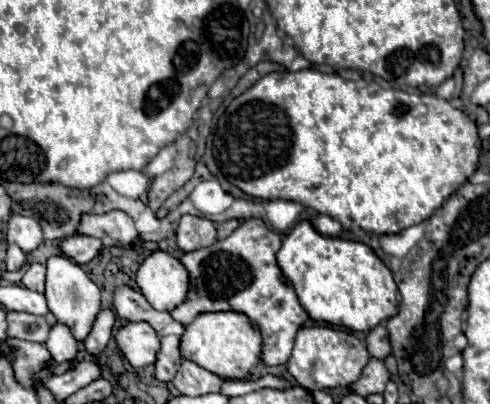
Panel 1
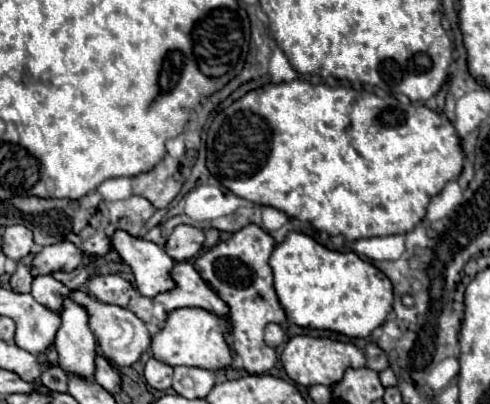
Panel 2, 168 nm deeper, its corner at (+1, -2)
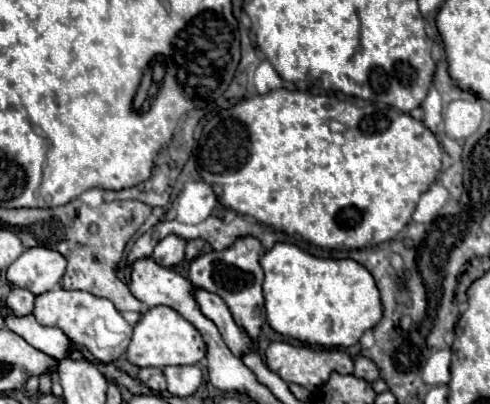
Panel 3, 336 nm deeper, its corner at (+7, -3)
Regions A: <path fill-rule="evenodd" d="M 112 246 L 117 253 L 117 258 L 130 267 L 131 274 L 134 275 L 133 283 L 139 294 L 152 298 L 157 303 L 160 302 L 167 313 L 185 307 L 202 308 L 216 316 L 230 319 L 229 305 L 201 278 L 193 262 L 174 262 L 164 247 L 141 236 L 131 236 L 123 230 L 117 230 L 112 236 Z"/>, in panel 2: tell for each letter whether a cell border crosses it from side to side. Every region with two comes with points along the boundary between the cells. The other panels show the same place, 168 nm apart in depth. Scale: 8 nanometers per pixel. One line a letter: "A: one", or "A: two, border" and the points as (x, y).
A: two, border (176, 262), (171, 271), (171, 277), (175, 286), (168, 291), (158, 293), (153, 298)

